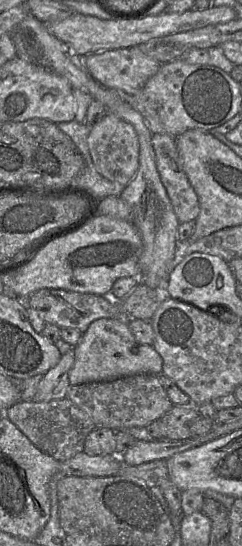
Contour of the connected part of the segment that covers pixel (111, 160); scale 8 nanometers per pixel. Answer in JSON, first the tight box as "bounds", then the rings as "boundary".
{"bounds":[87,113,139,185],"boundary":[[[107,113],[91,127],[87,142],[92,162],[102,176],[122,185],[127,185],[132,180],[139,167],[139,141],[131,124]]]}

